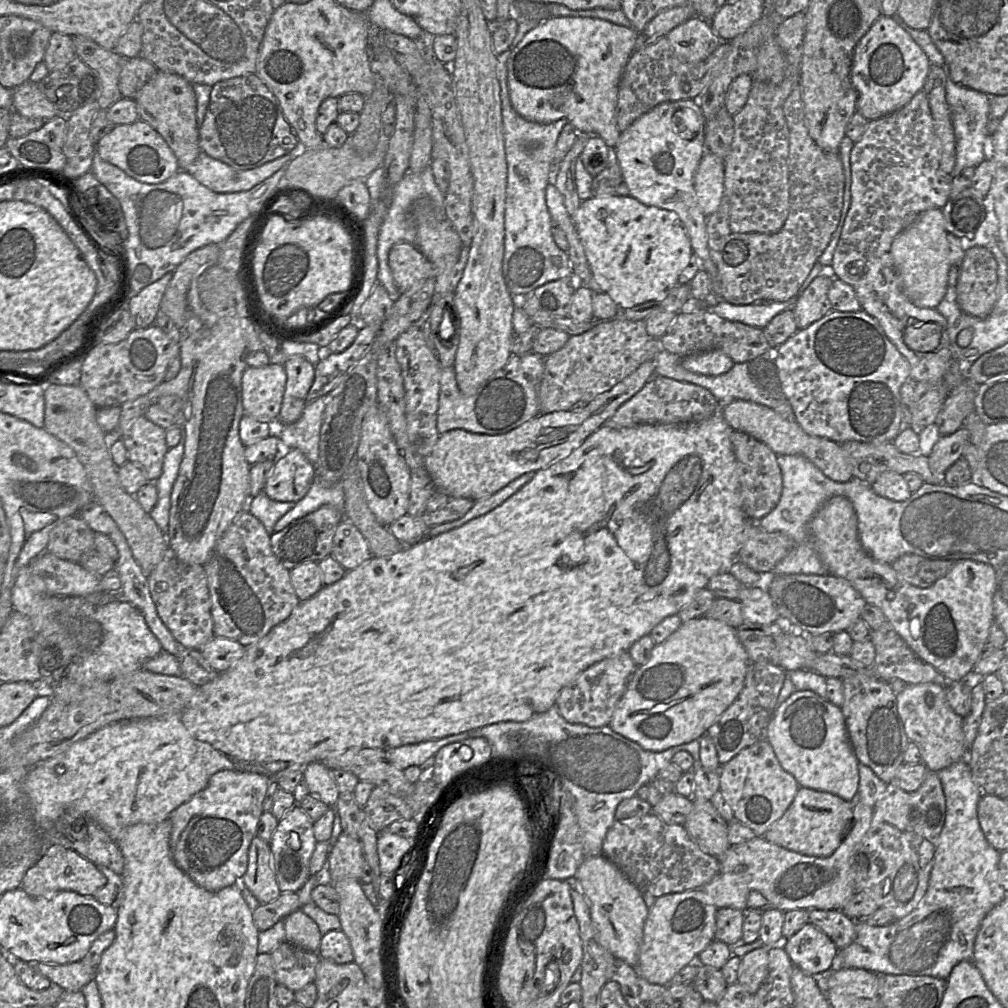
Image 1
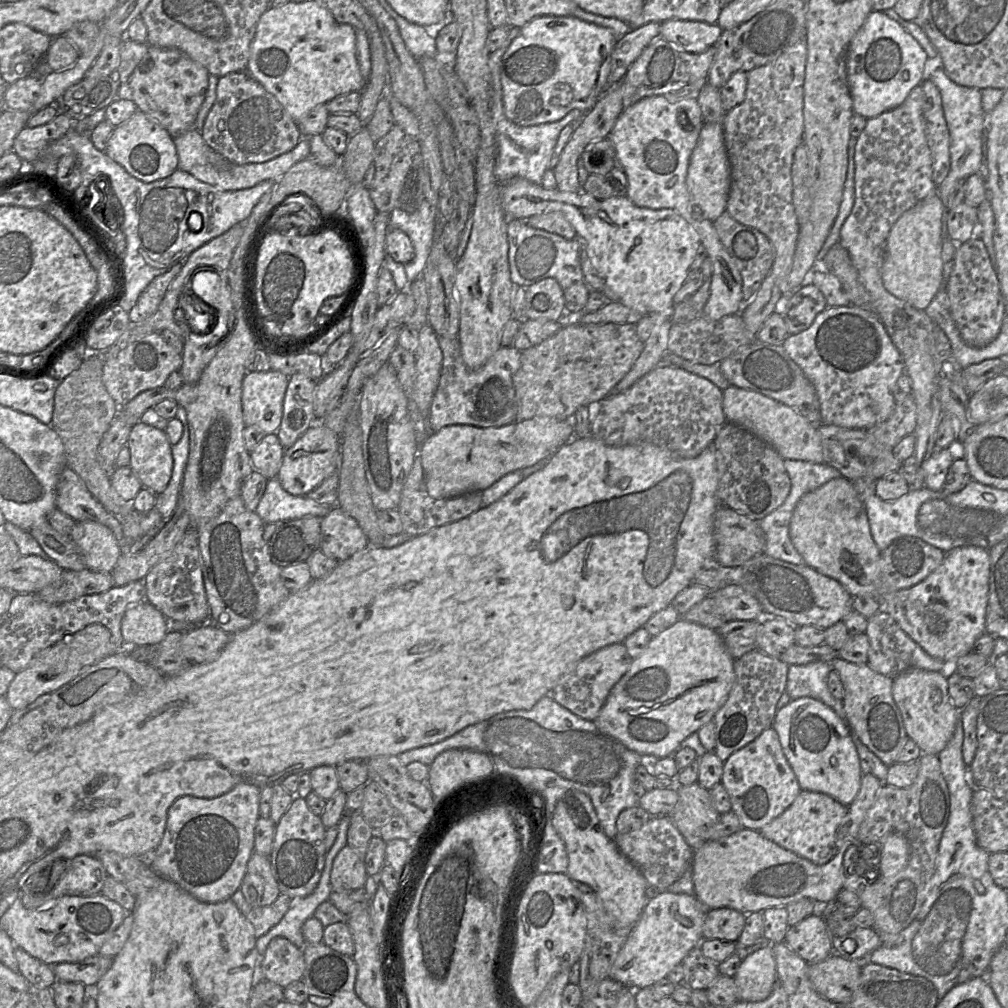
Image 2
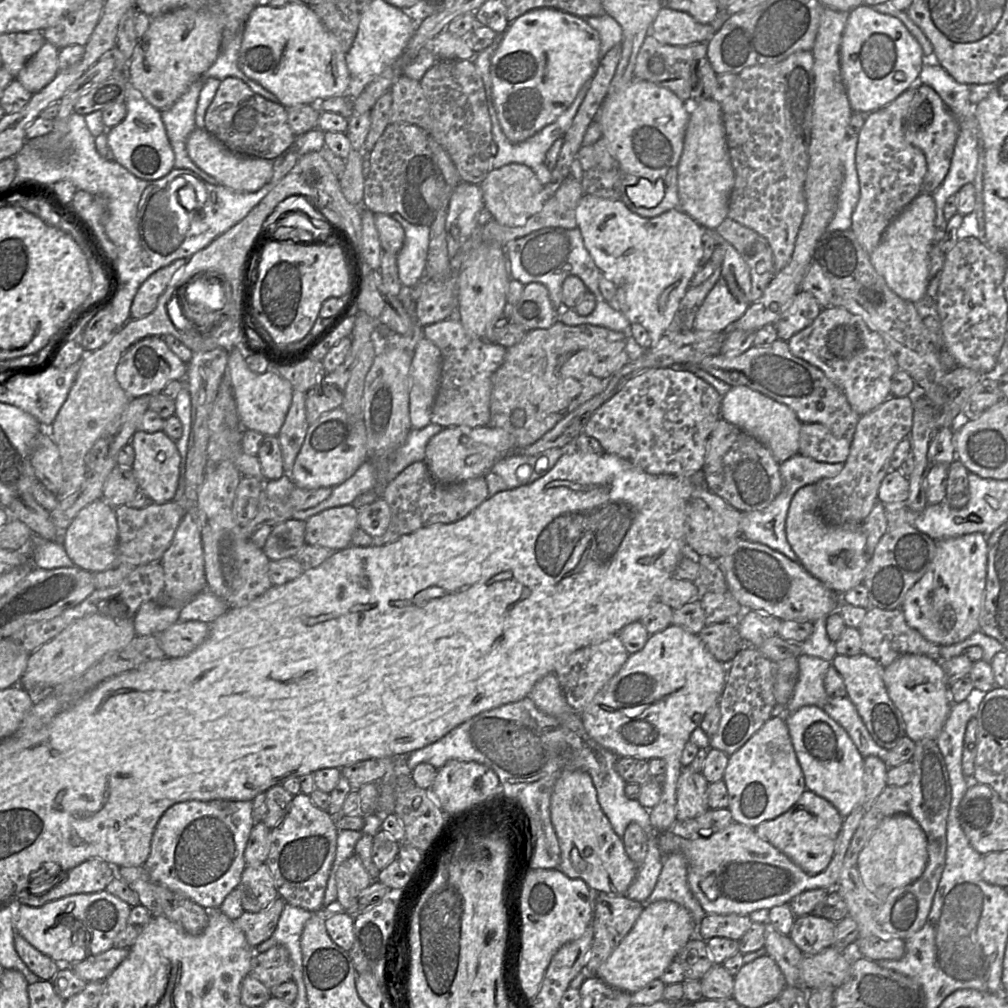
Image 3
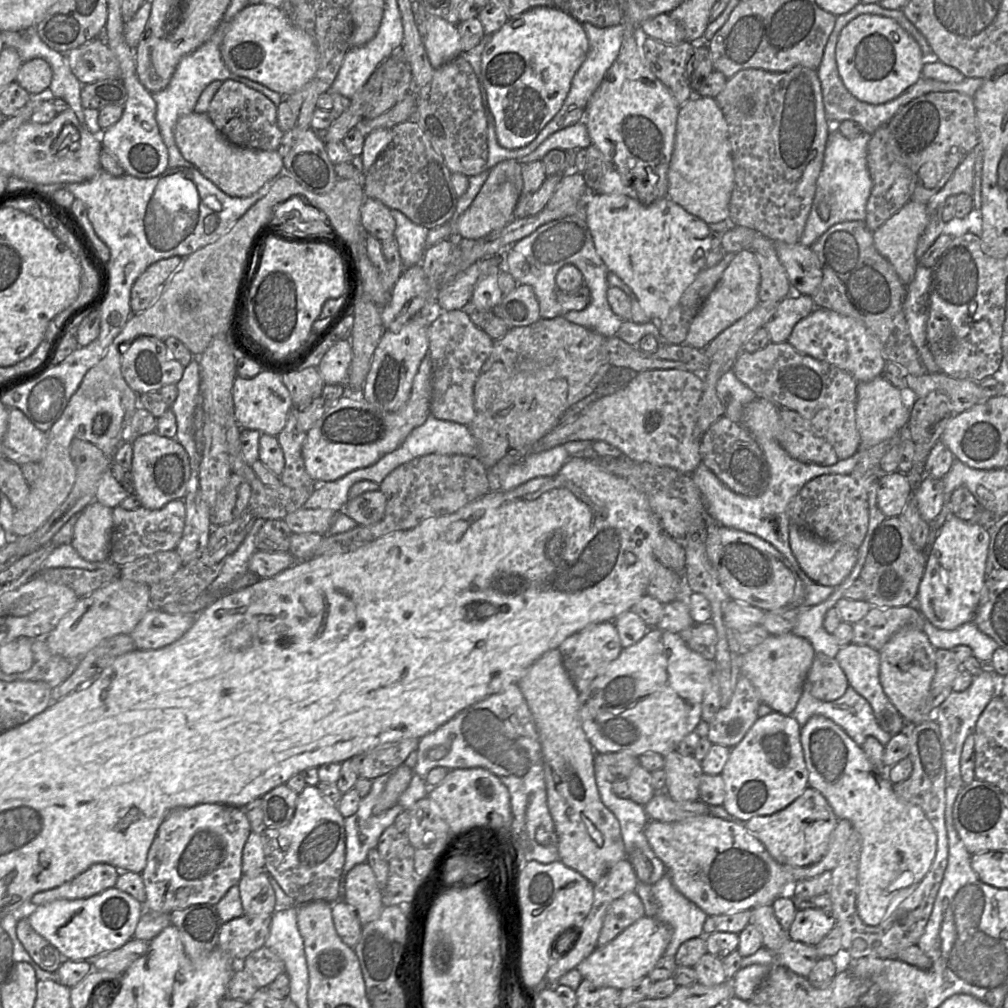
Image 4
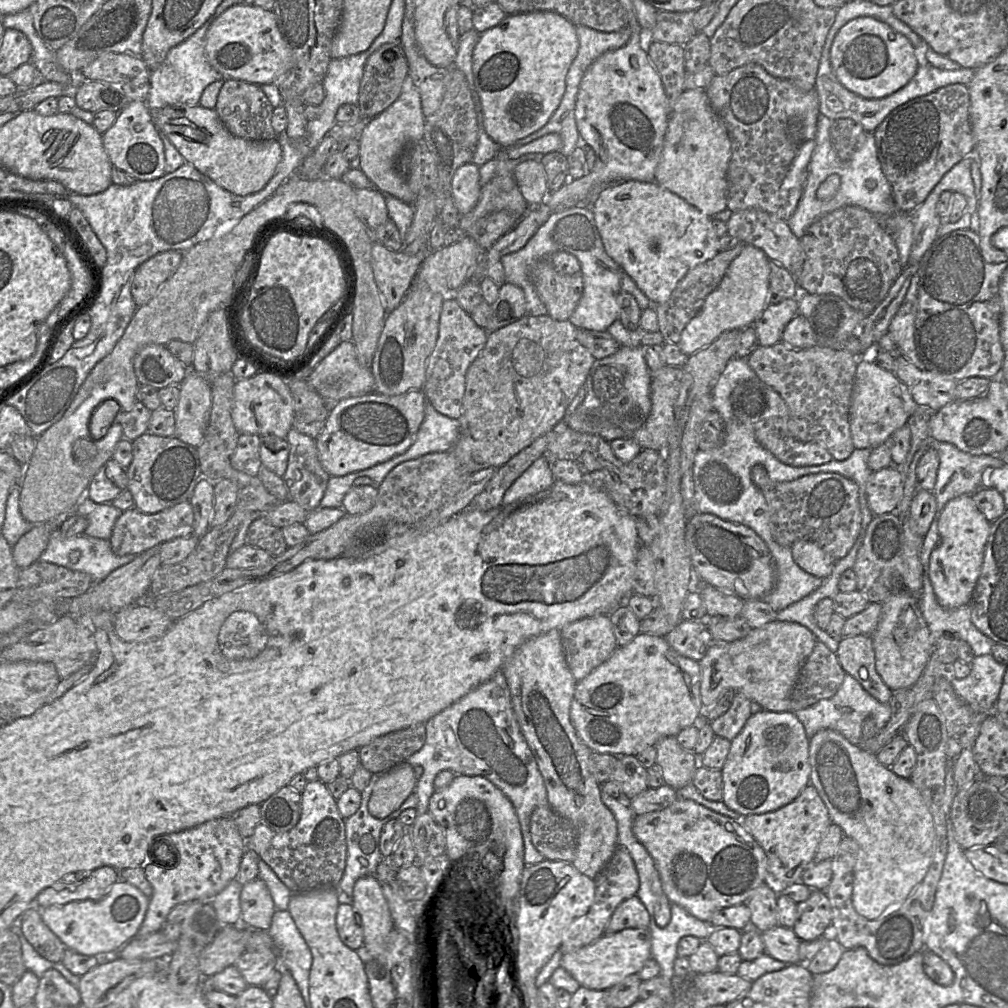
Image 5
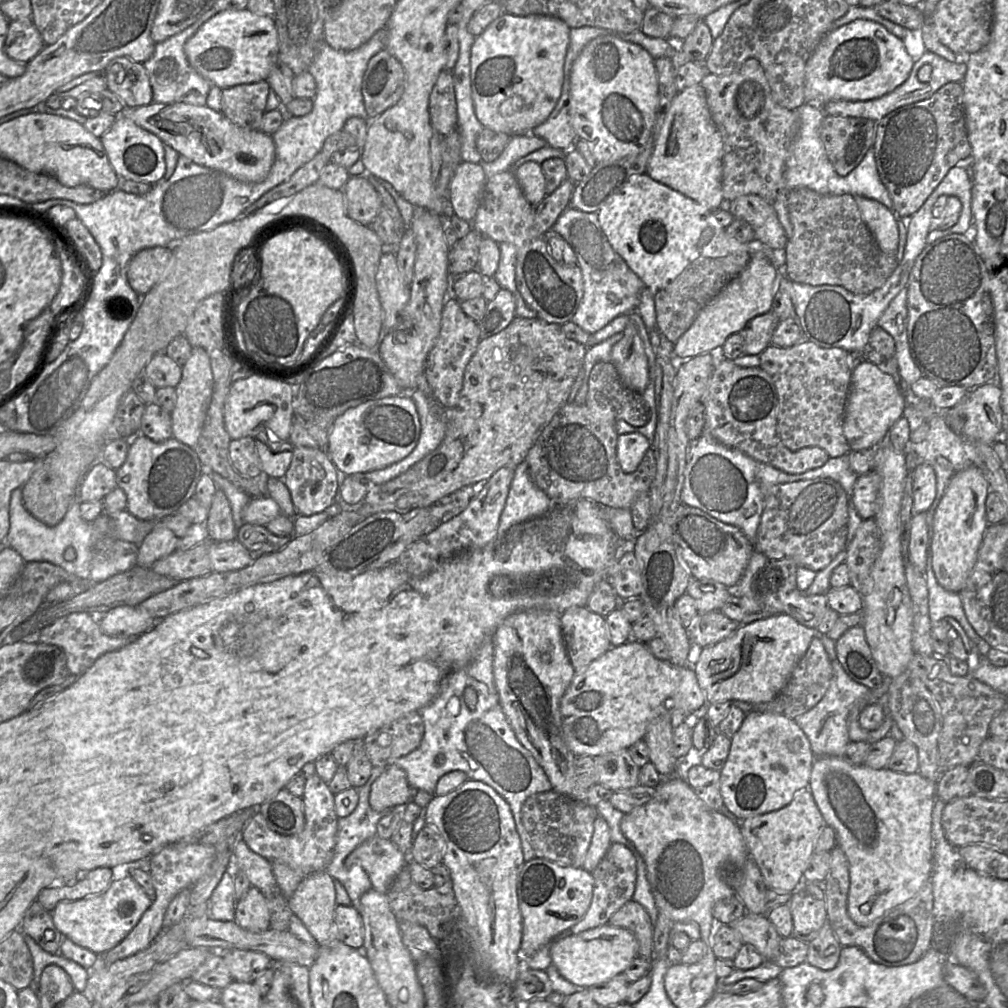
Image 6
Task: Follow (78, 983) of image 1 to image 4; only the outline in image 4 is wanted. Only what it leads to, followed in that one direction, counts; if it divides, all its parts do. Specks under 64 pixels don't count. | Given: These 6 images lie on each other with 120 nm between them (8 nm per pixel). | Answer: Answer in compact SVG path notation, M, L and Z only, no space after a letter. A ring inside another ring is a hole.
M132 938L123 946L90 961L93 970L122 974L135 960L146 954L149 941Z

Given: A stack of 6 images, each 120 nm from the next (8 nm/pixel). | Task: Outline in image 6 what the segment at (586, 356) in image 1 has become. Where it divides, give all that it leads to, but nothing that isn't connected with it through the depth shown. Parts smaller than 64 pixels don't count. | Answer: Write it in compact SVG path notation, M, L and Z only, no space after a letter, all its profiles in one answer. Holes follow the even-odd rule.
M515 317L502 331L480 340L465 368L457 405L444 409L446 433L440 445L399 476L381 485L367 482L371 485L370 490L360 505L348 505L341 499L335 513L355 510L364 504L367 504L370 515L428 507L464 486L481 485L502 467L514 469L525 460L544 428L567 403L586 352L587 347L566 337L559 324L547 323L540 318Z

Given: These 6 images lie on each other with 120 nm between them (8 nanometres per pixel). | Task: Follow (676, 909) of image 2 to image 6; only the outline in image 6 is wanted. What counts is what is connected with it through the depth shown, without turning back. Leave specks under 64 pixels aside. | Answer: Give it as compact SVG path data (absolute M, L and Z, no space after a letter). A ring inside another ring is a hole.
M607 923L552 942L550 956L552 964L566 980L590 988L622 973L638 956L638 949L639 943L630 930Z

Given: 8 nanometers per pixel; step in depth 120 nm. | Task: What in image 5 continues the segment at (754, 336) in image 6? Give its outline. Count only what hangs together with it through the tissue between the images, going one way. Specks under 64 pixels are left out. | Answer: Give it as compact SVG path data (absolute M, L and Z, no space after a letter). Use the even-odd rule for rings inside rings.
M797 298L778 304L768 304L751 325L755 329L759 346L771 346L782 341L785 326L799 313Z

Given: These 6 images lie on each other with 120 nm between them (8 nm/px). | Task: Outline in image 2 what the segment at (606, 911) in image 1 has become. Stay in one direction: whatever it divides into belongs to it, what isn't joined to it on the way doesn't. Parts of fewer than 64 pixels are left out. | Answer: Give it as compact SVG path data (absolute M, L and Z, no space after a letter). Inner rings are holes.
M568 790L556 803L552 824L568 854L566 874L573 881L589 885L600 897L605 910L622 924L636 924L647 903L646 889L649 885L640 870L619 851L615 841L605 835L590 797L579 790Z

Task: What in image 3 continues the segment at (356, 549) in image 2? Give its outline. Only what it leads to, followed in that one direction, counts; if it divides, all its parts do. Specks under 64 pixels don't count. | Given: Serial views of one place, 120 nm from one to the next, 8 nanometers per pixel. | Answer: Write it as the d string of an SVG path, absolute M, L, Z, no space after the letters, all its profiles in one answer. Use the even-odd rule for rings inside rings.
M352 504L331 507L308 518L305 531L305 542L338 551L345 549L352 543L352 536L358 528L358 510Z

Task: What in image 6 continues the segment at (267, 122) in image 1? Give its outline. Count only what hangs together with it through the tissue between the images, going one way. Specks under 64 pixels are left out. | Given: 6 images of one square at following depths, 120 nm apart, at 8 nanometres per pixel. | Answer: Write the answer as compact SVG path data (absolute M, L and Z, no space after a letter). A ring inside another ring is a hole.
M266 80L222 89L221 112L240 127L260 130L269 91Z

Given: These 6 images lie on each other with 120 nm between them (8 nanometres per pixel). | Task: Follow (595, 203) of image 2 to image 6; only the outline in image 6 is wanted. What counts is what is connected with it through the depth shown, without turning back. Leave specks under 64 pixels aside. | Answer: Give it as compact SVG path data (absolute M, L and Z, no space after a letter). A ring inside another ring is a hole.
M648 174L632 175L620 191L597 212L610 245L654 294L672 282L699 258L730 253L763 252L779 270L785 266L785 250L774 250L756 238L742 243L726 233L714 212L681 192L655 181Z

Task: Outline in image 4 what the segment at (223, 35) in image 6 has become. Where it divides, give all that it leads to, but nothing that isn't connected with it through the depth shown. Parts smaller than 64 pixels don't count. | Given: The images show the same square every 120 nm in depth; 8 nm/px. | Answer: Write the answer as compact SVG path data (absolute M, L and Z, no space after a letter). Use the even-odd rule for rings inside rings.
M262 3L249 4L235 16L223 39L221 55L230 71L284 97L304 87L317 70L313 35L294 26L281 7Z

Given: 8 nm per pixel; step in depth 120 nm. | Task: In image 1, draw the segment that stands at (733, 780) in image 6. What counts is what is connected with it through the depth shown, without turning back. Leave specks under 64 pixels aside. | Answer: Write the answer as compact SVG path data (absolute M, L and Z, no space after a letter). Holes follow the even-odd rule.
M767 740L742 749L720 767L720 791L728 800L734 819L753 830L756 836L763 836L783 816L799 787L796 779L782 768Z

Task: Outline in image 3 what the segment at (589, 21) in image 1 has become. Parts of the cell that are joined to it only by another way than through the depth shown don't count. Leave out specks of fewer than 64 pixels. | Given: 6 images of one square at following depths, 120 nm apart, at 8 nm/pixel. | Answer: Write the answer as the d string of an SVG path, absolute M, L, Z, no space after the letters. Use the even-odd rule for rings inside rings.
M555 8L533 9L512 21L492 57L493 102L501 129L512 143L530 138L553 123L575 100L581 87L596 73L601 61L599 33L583 18Z

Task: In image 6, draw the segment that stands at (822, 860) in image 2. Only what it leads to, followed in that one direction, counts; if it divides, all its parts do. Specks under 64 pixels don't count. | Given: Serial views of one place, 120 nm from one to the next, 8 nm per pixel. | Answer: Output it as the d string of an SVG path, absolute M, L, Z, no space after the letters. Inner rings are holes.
M809 787L798 792L788 805L741 821L741 832L749 854L760 869L768 889L788 893L792 893L797 889L803 881L804 871L807 869L815 851L816 838L825 825L824 817Z

